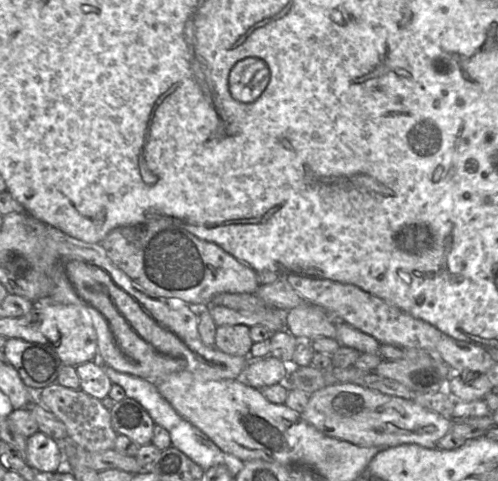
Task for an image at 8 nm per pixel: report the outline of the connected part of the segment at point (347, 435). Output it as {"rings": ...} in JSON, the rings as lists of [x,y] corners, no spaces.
{"rings":[[[336,383],[312,393],[307,407],[300,415],[324,435],[359,447],[389,448],[416,444],[433,449],[452,428],[449,419],[412,400],[386,395],[352,383]]]}

